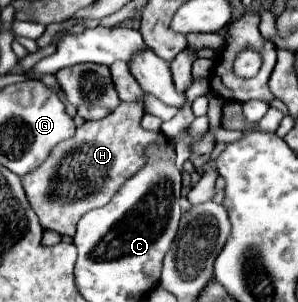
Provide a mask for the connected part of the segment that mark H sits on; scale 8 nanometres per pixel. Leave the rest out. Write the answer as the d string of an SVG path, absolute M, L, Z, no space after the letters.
M119 103L119 107L115 107L105 119L85 121L81 127L77 127L75 137L61 141L57 147L53 147L53 151L49 153L45 163L41 163L41 167L37 167L37 171L31 171L29 175L23 177L23 189L27 193L27 199L33 207L33 211L37 213L43 229L73 237L77 221L87 211L107 205L111 201L111 197L119 191L119 187L145 165L145 155L143 155L145 145L161 143L161 141L157 141L157 133L141 129L139 121L141 121L143 113L139 113L139 109L143 109L141 103Z

